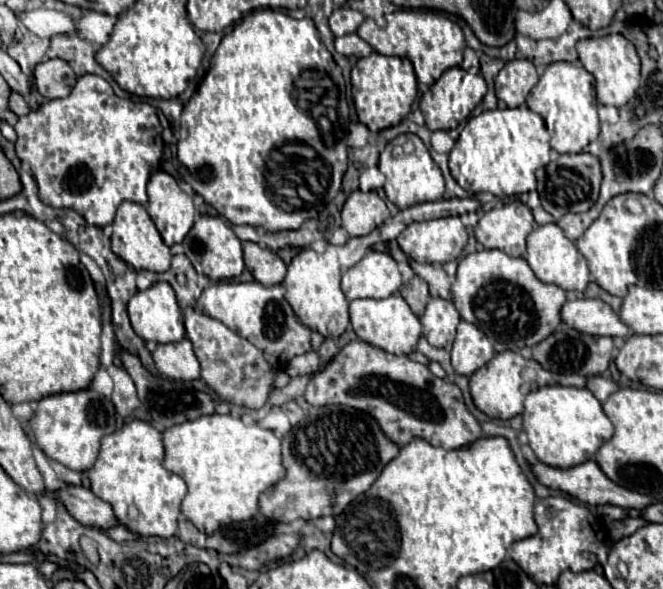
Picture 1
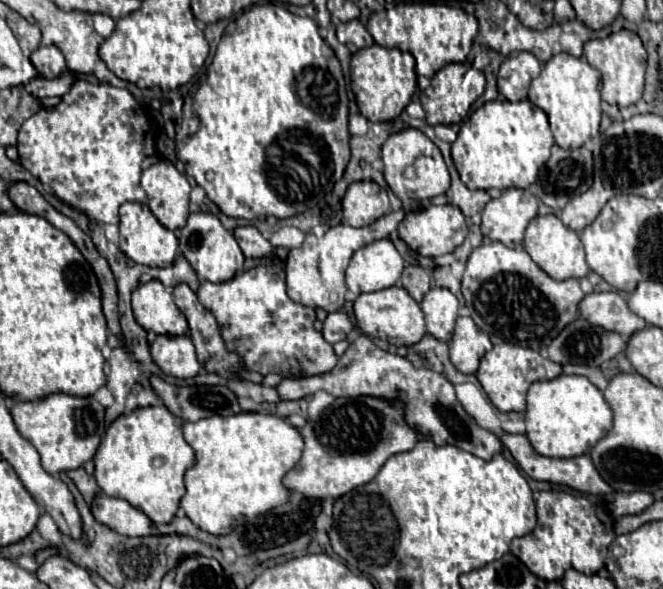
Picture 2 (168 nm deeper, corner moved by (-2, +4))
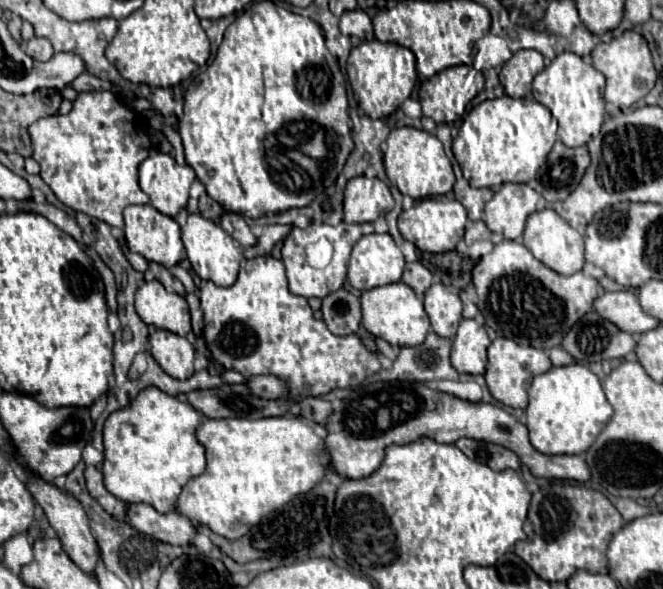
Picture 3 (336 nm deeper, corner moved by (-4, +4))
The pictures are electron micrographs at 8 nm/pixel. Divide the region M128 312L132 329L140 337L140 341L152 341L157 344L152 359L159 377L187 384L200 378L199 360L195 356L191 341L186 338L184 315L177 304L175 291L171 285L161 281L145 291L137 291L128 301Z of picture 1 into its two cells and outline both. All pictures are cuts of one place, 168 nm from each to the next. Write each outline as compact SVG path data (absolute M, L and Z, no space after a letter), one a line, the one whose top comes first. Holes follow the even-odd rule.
M165 281L155 283L145 291L137 291L128 301L128 312L132 329L140 337L140 341L164 344L174 343L186 338L184 315L182 315L182 310L177 304L175 291Z
M189 338L174 343L157 344L152 359L159 377L187 384L200 378L199 360Z

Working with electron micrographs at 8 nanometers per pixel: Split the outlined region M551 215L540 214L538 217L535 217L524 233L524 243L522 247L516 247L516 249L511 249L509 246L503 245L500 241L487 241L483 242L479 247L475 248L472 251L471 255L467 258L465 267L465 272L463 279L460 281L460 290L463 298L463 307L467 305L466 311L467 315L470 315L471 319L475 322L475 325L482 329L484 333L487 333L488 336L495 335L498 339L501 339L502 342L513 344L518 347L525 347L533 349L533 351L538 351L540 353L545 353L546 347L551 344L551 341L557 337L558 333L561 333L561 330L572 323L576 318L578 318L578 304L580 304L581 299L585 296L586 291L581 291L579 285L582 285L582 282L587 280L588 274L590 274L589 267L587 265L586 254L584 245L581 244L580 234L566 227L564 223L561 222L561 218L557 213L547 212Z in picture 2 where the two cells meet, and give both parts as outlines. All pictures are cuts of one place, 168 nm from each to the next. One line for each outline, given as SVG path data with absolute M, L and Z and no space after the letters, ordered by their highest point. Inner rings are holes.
M544 213L540 214L527 226L523 243L525 251L534 263L540 266L540 269L549 274L549 277L556 278L557 281L570 278L577 278L581 282L587 280L590 270L584 245L580 241L580 234L566 227L557 213L547 213L551 215L543 217Z
M500 241L483 242L472 251L460 290L467 315L488 336L495 335L502 342L545 353L546 347L561 330L578 318L578 304L585 296L577 278L557 281L540 269L524 247L511 249Z

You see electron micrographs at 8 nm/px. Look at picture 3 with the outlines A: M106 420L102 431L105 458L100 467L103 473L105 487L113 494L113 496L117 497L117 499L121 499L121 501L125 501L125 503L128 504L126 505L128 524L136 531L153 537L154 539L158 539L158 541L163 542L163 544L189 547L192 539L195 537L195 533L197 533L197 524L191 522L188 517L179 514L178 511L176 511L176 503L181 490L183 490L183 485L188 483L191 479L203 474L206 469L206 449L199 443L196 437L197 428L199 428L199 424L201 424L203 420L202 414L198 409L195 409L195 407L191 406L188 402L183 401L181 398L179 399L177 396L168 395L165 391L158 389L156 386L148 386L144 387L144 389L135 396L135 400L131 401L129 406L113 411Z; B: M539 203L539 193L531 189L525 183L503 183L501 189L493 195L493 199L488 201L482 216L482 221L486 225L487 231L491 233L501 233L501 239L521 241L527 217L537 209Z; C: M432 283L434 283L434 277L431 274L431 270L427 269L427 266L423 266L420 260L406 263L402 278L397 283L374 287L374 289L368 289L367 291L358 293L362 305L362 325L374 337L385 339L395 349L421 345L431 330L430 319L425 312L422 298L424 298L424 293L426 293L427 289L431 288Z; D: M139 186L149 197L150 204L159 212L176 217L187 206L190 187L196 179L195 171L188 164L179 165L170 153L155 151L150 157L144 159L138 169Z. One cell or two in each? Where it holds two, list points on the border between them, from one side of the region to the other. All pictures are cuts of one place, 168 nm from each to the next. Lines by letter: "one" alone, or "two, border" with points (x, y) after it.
A: two, border (128, 504), (130, 502), (146, 502), (160, 512), (175, 510)
B: one
C: two, border (400, 281), (405, 283), (421, 299)
D: one

